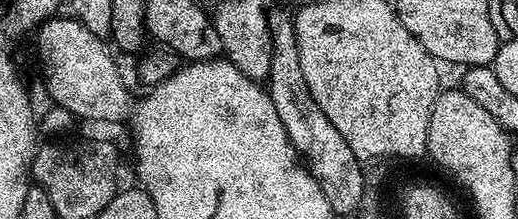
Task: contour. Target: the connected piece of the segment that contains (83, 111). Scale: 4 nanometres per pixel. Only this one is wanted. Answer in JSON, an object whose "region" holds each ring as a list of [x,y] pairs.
{"region":[[[52,17],[47,20],[38,28],[37,36],[39,35],[39,59],[43,62],[43,79],[47,82],[47,91],[51,94],[51,103],[57,107],[64,107],[72,117],[78,117],[79,115],[83,119],[104,119],[107,123],[115,123],[118,119],[123,119],[127,115],[127,87],[123,84],[123,79],[119,76],[119,67],[113,60],[107,56],[107,43],[104,40],[98,39],[93,33],[89,33],[89,29],[85,29],[83,24],[74,17],[68,17],[68,19],[59,19],[60,17]]]}

